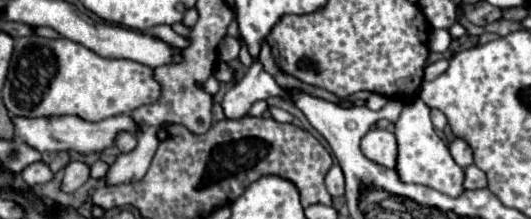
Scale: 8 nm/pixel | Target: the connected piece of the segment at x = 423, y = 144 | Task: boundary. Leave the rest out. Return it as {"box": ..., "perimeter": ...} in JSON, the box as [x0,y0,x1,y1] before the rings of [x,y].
{"box":[395,99,463,197],"perimeter":[[[417,99],[415,103],[407,103],[403,107],[401,117],[395,123],[395,137],[397,137],[397,145],[399,145],[397,173],[399,173],[401,181],[425,185],[425,187],[437,189],[441,193],[447,193],[451,197],[457,197],[463,193],[463,169],[453,161],[449,147],[435,133],[431,119],[429,119],[429,107],[421,99]]]}

